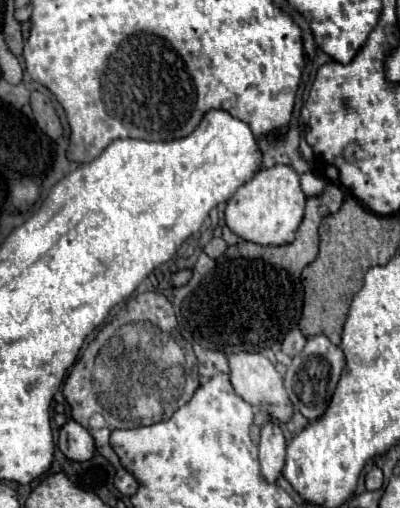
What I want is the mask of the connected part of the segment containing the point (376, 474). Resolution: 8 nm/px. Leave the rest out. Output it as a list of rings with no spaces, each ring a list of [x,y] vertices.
[[[372,468],[368,474],[366,474],[366,488],[368,490],[378,490],[384,482],[384,476],[382,476],[382,470],[380,468]]]

